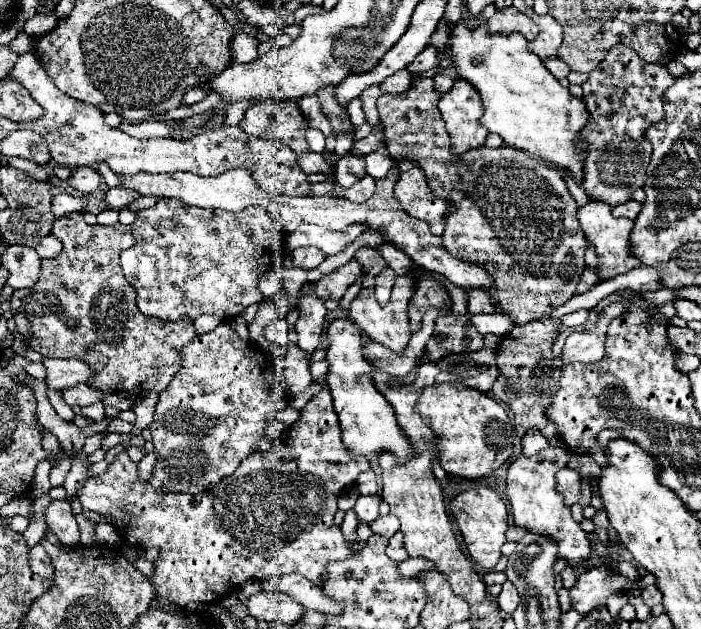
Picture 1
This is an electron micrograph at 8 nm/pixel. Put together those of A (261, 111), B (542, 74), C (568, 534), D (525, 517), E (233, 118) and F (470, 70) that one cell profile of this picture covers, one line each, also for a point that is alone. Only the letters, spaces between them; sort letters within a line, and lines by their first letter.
A
B F
C D
E

